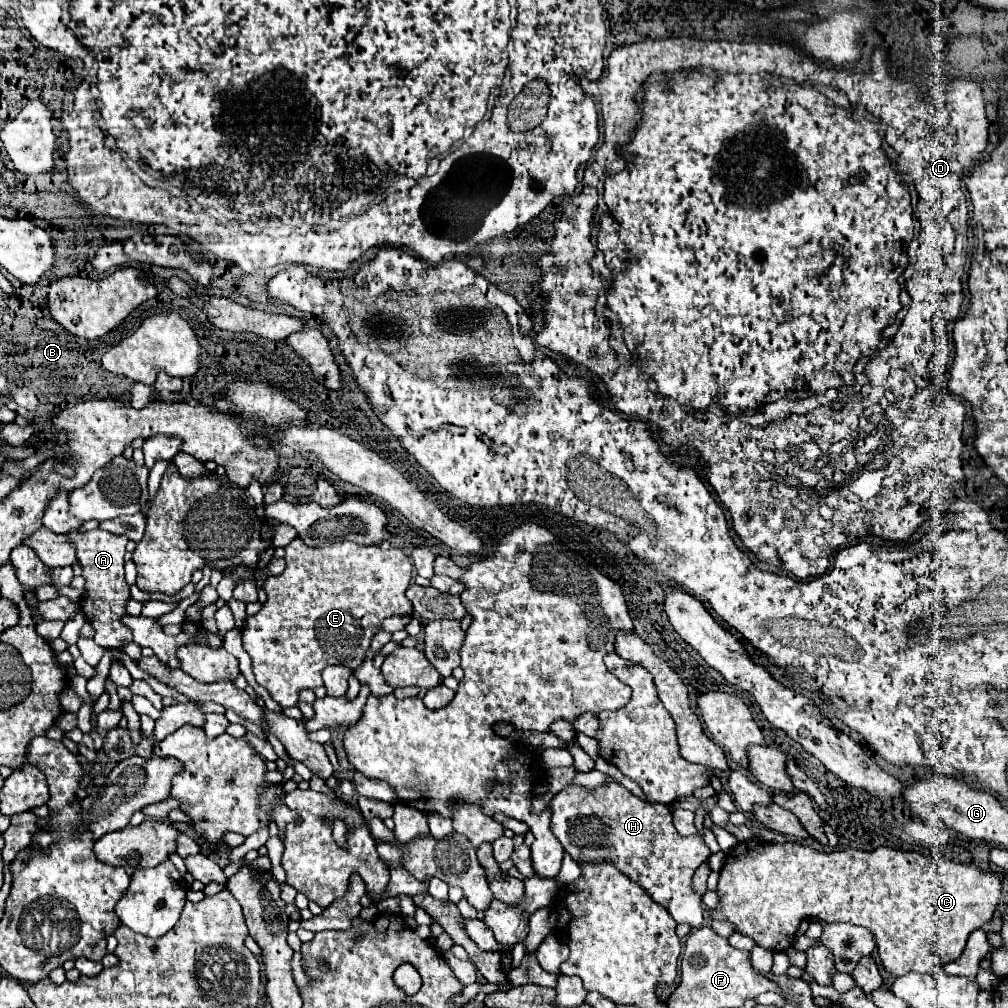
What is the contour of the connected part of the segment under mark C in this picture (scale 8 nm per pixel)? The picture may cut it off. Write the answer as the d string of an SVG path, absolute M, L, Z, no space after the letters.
M754 839L742 841L730 851L720 871L716 893L720 903L716 909L710 909L710 919L730 921L734 931L748 935L756 945L772 951L786 951L792 945L798 925L806 917L818 917L824 923L846 921L866 927L874 933L884 969L894 977L906 975L908 971L934 973L948 961L958 959L970 933L992 921L996 907L1002 903L998 877L948 859L926 857L914 851L898 851L890 847L878 847L872 853L858 849L820 853L792 841L778 845Z

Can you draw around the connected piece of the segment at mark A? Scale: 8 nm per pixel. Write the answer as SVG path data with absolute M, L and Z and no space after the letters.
M102 529L94 531L70 531L72 543L78 549L78 563L82 565L82 577L86 579L86 595L80 601L80 611L86 615L88 623L94 627L94 641L104 649L118 649L132 641L132 631L120 621L126 613L126 603L130 601L130 585L124 581L124 553L128 537L112 535Z

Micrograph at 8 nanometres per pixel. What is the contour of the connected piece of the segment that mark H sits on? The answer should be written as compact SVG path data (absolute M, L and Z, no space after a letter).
M608 777L608 783L596 789L584 789L576 785L564 787L552 801L552 821L550 829L556 835L556 839L562 843L564 851L574 859L574 861L584 861L584 863L600 863L600 861L610 861L614 863L624 875L628 875L634 883L638 883L650 897L660 903L676 923L686 923L690 927L702 927L702 899L692 891L692 875L694 871L708 861L712 851L706 847L702 835L690 835L682 837L676 833L672 825L672 813L668 807L660 803L646 803L632 795L626 787L616 783L612 777Z

